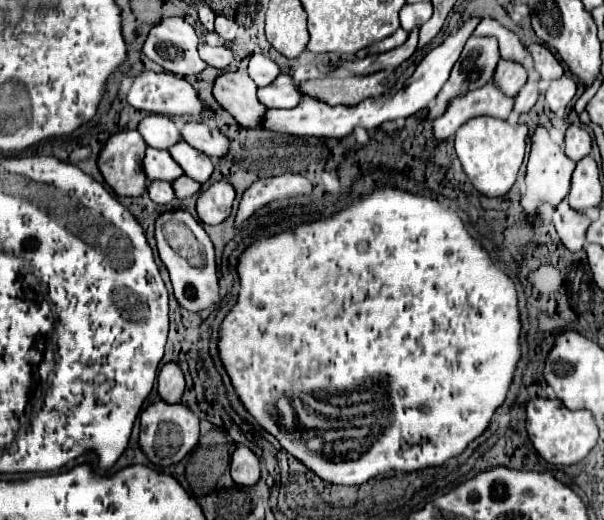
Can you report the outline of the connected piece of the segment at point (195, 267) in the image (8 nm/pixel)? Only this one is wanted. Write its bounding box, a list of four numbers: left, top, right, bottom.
[155,211,219,313]

